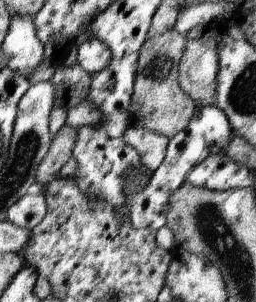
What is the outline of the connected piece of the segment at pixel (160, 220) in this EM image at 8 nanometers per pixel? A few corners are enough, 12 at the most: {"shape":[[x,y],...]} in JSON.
{"shape":[[214,104],[168,142],[148,186],[126,197],[132,226],[158,231],[188,173],[236,135]]}

